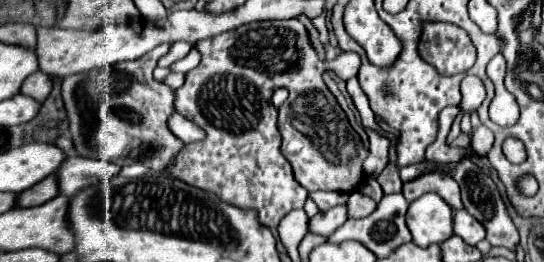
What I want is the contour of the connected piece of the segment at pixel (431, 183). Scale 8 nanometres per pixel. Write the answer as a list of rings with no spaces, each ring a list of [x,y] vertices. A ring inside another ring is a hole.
[[[430,171],[424,173],[408,183],[404,183],[402,187],[402,195],[406,199],[418,199],[424,193],[438,193],[452,209],[462,209],[462,201],[460,201],[460,189],[458,183],[446,175],[446,173],[438,173],[438,171]]]

